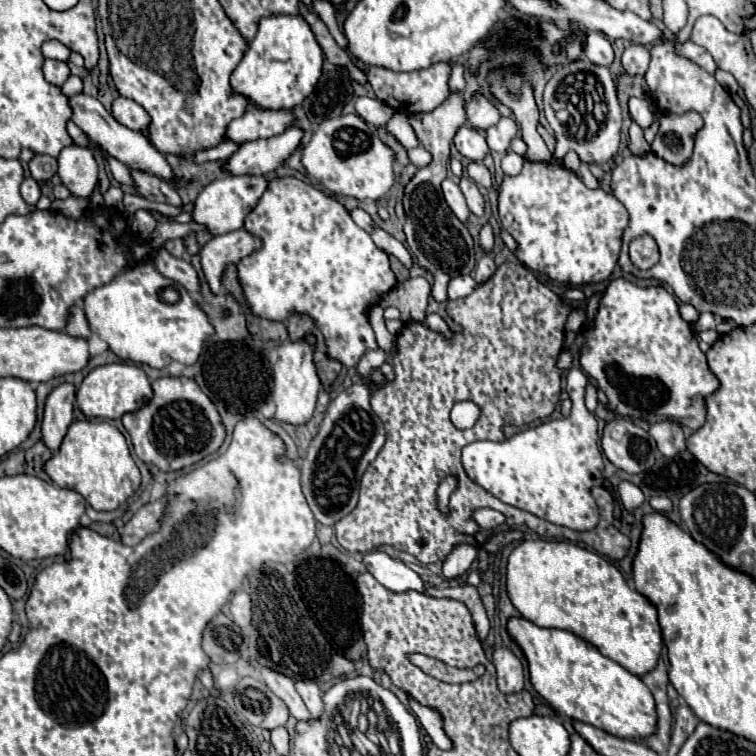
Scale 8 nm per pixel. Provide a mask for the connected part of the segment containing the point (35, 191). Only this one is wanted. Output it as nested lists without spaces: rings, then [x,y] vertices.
[[[26,178],[22,182],[22,186],[20,186],[20,194],[22,194],[22,198],[24,198],[26,204],[34,206],[38,202],[38,198],[40,198],[40,186],[38,186],[38,182],[32,180],[32,178]]]

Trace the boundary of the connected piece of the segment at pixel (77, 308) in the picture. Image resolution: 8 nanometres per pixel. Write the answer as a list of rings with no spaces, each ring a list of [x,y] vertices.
[[[78,300],[70,312],[68,312],[68,322],[66,322],[66,334],[74,336],[74,338],[90,338],[90,328],[88,328],[88,322],[86,322],[86,316],[84,316],[84,308],[82,308],[82,302]]]

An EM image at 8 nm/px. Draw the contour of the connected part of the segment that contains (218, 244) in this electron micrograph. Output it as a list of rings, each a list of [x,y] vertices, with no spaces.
[[[244,228],[222,236],[214,236],[206,246],[202,246],[200,262],[212,294],[220,294],[224,268],[230,262],[236,264],[240,258],[248,256],[248,252],[254,252],[256,248],[260,248],[260,242],[252,240],[252,236],[244,232]]]

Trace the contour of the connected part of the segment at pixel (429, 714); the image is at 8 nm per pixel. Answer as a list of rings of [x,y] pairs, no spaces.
[[[408,696],[408,708],[416,714],[416,718],[420,720],[422,728],[426,730],[426,734],[432,738],[432,742],[440,748],[440,750],[450,750],[452,748],[452,740],[448,738],[448,734],[442,728],[442,716],[438,710],[420,704],[418,700]]]

